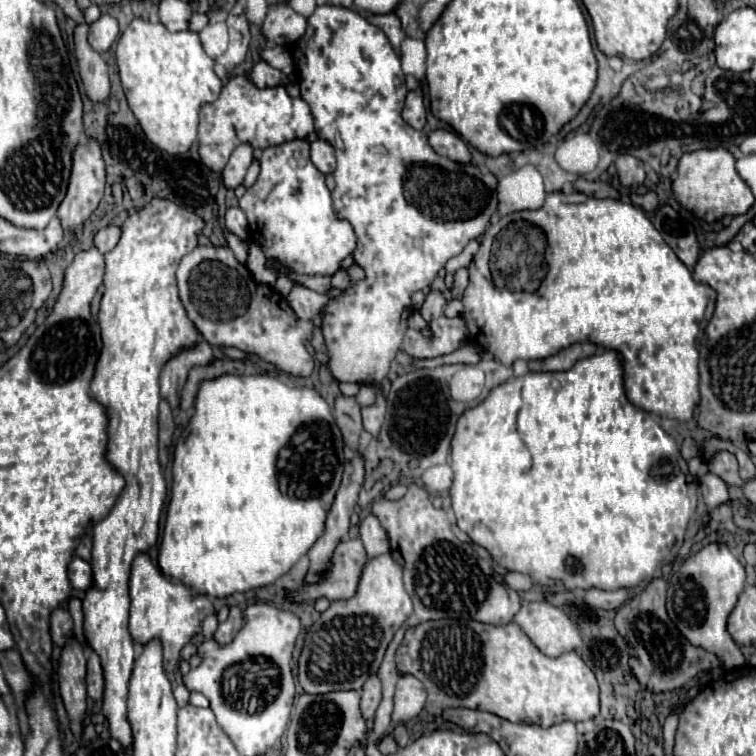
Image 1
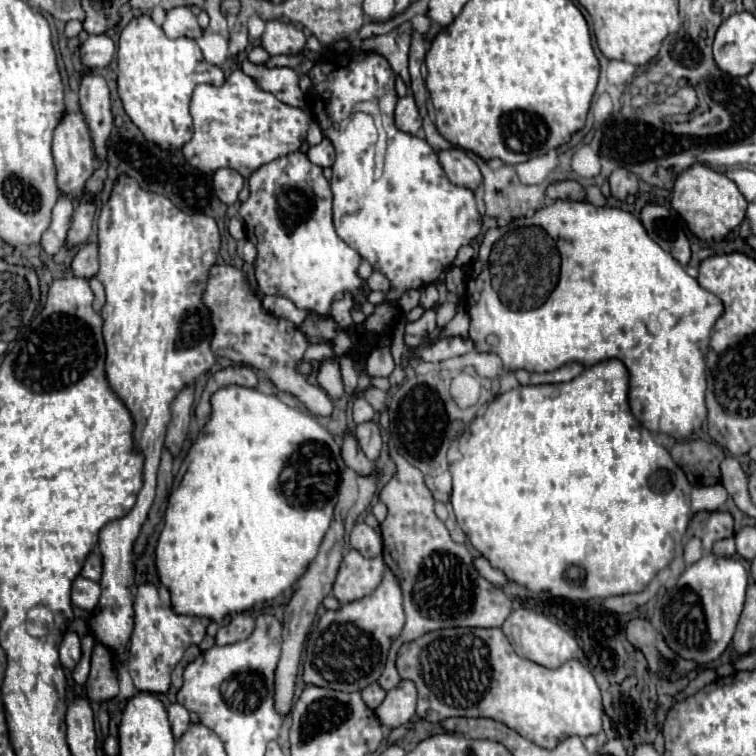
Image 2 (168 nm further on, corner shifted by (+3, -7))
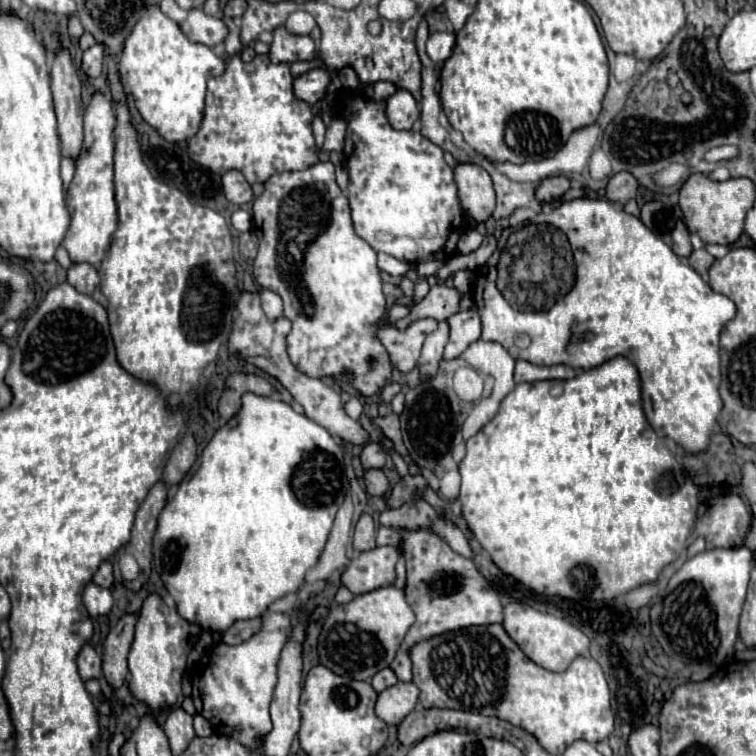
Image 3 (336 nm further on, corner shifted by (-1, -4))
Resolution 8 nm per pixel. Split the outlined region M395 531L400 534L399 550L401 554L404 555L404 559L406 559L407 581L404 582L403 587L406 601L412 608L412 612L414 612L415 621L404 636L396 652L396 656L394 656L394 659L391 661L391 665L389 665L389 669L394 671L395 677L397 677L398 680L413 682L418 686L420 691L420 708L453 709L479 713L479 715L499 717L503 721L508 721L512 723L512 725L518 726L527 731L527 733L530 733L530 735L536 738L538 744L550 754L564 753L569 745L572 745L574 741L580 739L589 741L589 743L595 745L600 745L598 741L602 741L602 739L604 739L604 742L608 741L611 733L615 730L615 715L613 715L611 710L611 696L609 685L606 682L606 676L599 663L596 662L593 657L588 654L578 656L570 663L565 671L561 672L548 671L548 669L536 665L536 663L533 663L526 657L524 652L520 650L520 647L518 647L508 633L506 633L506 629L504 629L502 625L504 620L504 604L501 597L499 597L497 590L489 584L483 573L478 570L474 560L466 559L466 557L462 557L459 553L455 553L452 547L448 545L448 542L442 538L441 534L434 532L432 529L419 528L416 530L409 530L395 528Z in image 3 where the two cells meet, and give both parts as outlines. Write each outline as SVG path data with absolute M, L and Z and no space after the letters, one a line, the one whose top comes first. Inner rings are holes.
M395 528L395 531L400 534L399 550L406 559L407 581L403 587L415 621L404 636L389 669L394 671L398 680L411 682L413 673L409 650L415 643L465 627L502 624L504 604L474 560L455 553L441 534L428 528Z
M493 623L493 625L470 626L465 627L464 629L448 631L447 633L430 637L430 639L419 641L419 643L415 643L414 646L411 647L409 650L409 656L411 659L413 673L411 682L416 684L420 691L420 708L453 709L468 711L470 713L479 713L479 715L499 717L503 721L508 721L512 723L512 725L518 726L527 731L527 733L530 733L530 735L536 738L538 744L541 745L543 749L546 749L550 754L564 753L565 749L568 748L569 745L572 745L574 741L578 741L580 739L589 741L589 743L595 745L600 745L598 741L602 741L602 739L604 739L604 742L608 741L611 733L615 730L615 715L613 715L611 710L611 696L609 685L606 682L606 676L599 663L588 654L576 657L565 671L548 671L548 669L544 669L544 667L536 665L536 663L533 663L528 659L528 657L526 657L524 652L520 650L520 647L518 647L518 645L516 645L516 643L510 638L508 633L506 633L506 629L504 629L502 624Z

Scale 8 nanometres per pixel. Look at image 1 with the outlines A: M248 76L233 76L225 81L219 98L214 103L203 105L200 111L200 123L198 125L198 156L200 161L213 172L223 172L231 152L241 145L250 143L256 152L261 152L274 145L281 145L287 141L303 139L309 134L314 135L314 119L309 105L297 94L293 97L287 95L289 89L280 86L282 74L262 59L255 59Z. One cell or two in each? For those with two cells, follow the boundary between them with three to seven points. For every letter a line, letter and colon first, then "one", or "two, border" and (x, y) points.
A: two, border (248, 76), (259, 88), (279, 86)

